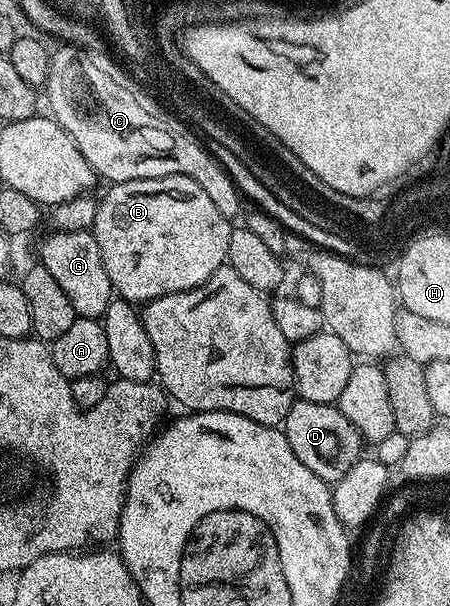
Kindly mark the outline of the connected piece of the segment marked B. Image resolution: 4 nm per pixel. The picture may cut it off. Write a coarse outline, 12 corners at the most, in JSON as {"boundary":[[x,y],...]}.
{"boundary":[[193,178],[108,189],[93,235],[118,299],[193,290],[232,221]]}

